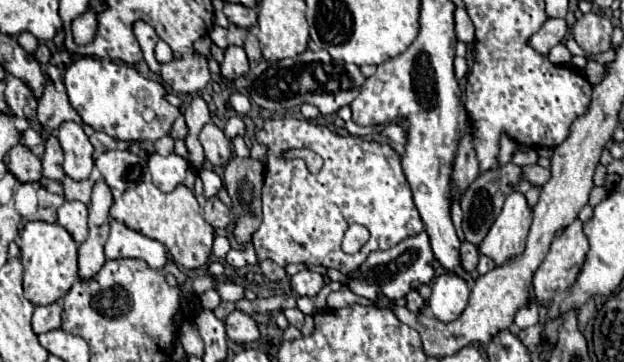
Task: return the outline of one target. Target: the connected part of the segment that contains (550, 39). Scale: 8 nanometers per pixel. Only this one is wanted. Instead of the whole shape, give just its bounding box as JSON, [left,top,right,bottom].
[528,19,568,55]

